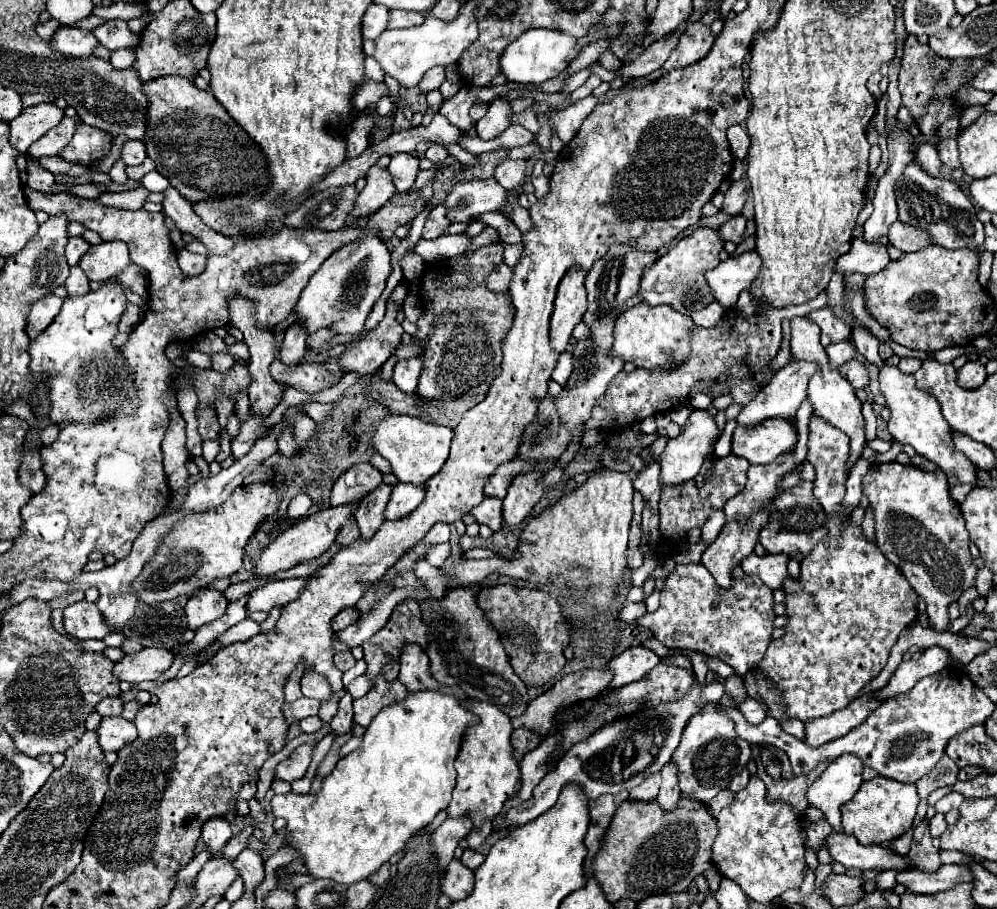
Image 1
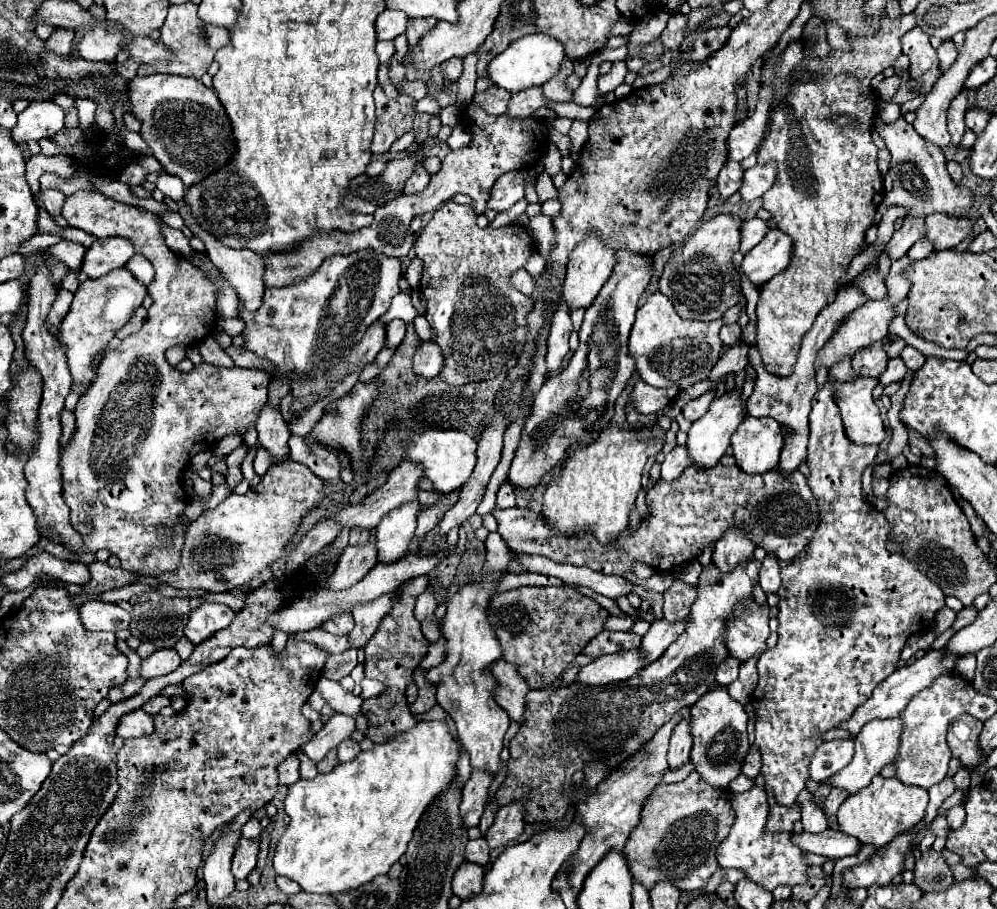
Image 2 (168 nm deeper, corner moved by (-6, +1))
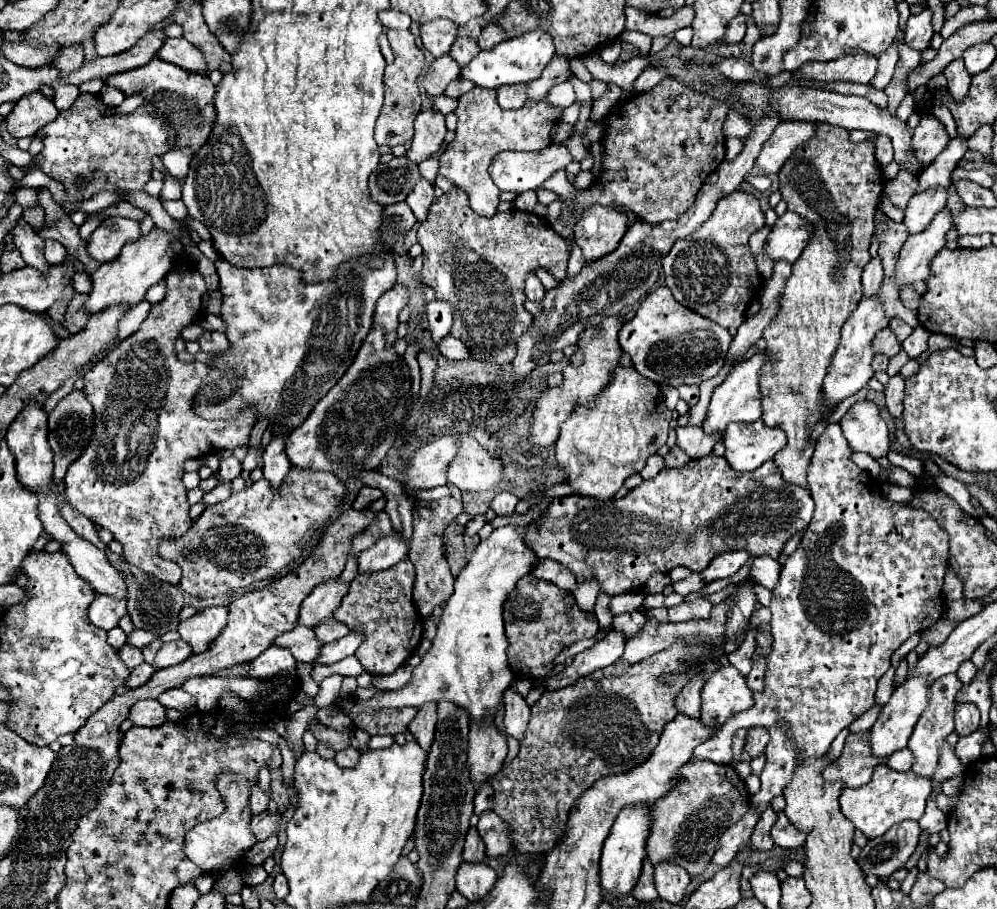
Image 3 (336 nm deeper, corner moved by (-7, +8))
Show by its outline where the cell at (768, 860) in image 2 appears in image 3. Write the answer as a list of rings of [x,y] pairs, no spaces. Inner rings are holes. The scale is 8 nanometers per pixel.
[[[750,808],[750,812],[748,812],[742,820],[738,820],[734,826],[730,826],[730,828],[720,836],[720,840],[718,840],[718,850],[716,850],[714,858],[712,858],[712,862],[714,862],[716,866],[720,866],[720,868],[728,866],[728,864],[734,860],[734,856],[738,854],[740,846],[750,842],[750,836],[752,836],[752,830],[754,830],[756,822],[758,822],[758,814],[754,812],[754,808]]]

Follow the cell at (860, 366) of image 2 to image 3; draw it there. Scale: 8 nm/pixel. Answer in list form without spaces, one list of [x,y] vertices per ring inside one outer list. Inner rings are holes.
[[[890,328],[880,330],[880,332],[876,334],[872,346],[874,346],[874,352],[876,352],[876,354],[886,354],[886,356],[890,356],[890,358],[896,356],[896,354],[900,352],[900,348],[902,348],[902,344],[896,340],[896,336],[894,336],[894,332],[892,332]]]

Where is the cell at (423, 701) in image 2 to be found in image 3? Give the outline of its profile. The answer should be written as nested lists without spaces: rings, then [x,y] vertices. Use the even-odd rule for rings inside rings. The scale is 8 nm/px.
[[[436,702],[424,704],[418,710],[418,716],[410,722],[408,730],[416,738],[416,742],[422,746],[422,750],[430,750],[430,744],[434,740],[434,726],[436,726]]]

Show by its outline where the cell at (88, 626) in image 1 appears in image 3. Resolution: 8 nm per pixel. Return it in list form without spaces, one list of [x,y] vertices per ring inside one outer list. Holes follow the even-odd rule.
[[[96,594],[88,612],[90,612],[90,622],[94,626],[102,630],[110,630],[110,628],[116,628],[120,618],[126,614],[126,602],[114,596],[110,598],[110,596]]]

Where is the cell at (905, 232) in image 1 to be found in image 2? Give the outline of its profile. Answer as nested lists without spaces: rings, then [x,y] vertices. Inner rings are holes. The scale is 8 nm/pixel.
[[[933,213],[925,217],[925,239],[933,243],[935,249],[957,247],[973,231],[973,221],[955,219],[943,213]]]

